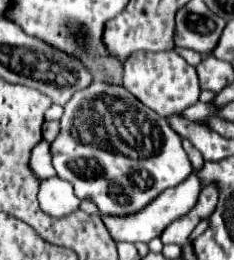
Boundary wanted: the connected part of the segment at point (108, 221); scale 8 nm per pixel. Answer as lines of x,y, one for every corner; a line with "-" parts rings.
192,171
192,175
190,175
184,183
180,183
180,185
176,185
176,187
172,187
172,189
160,193
148,207
144,207
144,211
140,211
140,215
128,215
128,219
102,217
102,221
104,221
104,225
108,227
112,239
116,239
116,242
149,243
150,239
160,237
162,231
164,231
170,223
174,223
176,219
184,217
184,215
196,205
198,195
200,195
200,189
202,189
200,177
196,175
196,171

